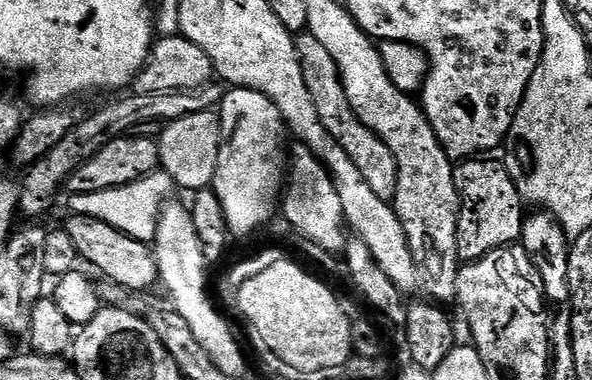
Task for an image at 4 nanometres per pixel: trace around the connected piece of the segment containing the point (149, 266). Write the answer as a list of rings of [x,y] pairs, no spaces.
[[[73,213],[71,217],[72,219],[66,223],[66,229],[74,240],[74,248],[78,248],[85,263],[88,261],[94,269],[101,270],[107,281],[117,282],[128,292],[148,290],[152,285],[157,285],[160,270],[156,266],[156,256],[149,243],[134,240],[118,228],[97,218],[78,213]]]

